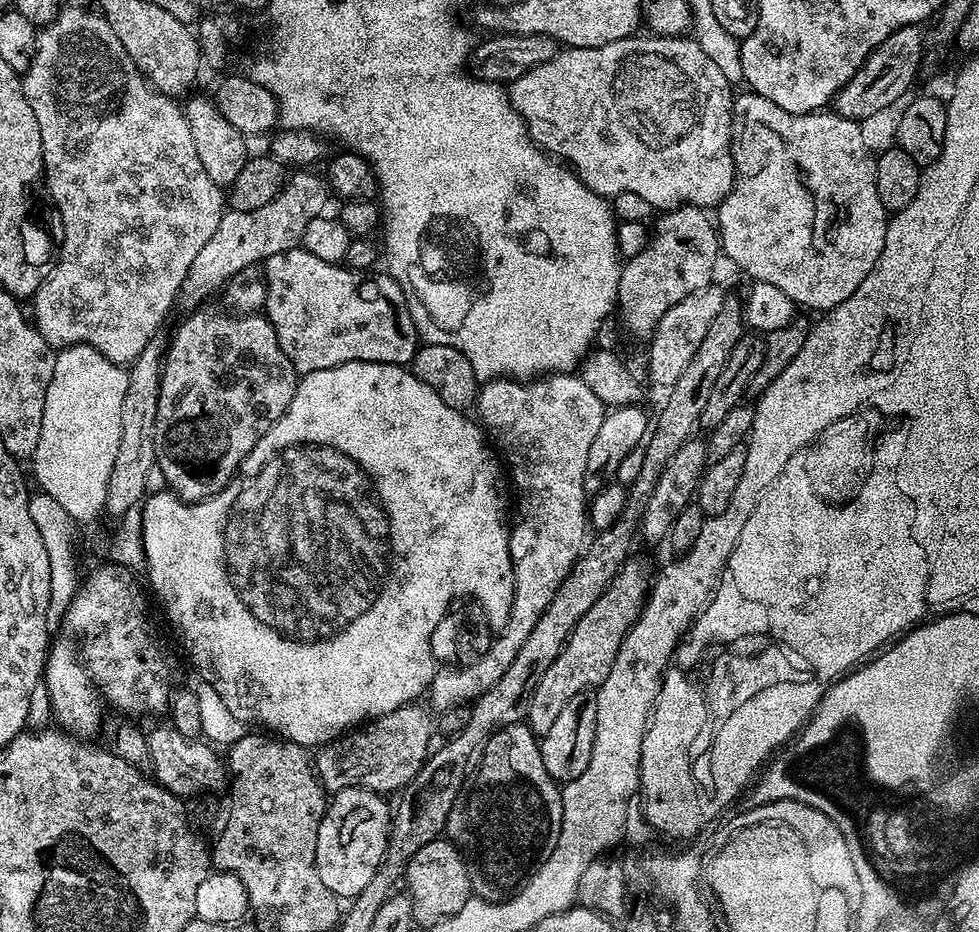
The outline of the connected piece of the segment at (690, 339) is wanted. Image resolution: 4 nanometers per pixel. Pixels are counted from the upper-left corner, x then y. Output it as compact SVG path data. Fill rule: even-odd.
M713 282L702 290L694 290L694 294L686 294L686 298L678 302L678 306L670 306L670 310L662 314L662 322L658 322L658 326L652 331L652 345L646 348L648 379L661 390L672 388L674 382L682 378L682 370L690 366L690 358L698 354L698 346L702 346L702 338L706 338L706 330L710 330L710 322L714 322L726 295L725 289L720 289L718 284Z

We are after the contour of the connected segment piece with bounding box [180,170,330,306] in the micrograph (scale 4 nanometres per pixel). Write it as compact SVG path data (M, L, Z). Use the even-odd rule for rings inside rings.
M312 170L293 171L287 177L284 188L277 197L273 201L267 202L266 206L259 207L258 210L225 211L224 216L218 222L218 230L214 230L210 242L206 242L206 246L202 246L202 250L198 250L198 255L194 258L194 262L180 287L182 300L192 304L188 306L203 305L207 301L204 299L211 292L216 291L217 293L220 289L223 289L224 285L228 283L228 279L234 274L238 274L238 270L246 270L259 265L274 254L282 254L286 250L297 247L303 241L306 226L310 226L310 222L314 222L314 218L321 216L327 209L324 207L328 204L328 196L330 197L327 179L323 175L315 176L310 171Z

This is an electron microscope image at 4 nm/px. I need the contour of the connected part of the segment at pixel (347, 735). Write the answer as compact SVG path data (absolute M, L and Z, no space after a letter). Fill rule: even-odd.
M420 702L404 704L398 710L361 723L323 745L317 751L320 753L314 756L320 783L332 794L348 787L368 788L381 794L403 790L430 755L428 743L432 740L432 720L428 717L429 709L422 705Z

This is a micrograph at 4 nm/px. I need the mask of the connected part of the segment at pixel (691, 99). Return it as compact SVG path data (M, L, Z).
M633 34L622 38L618 42L610 42L606 46L594 46L593 48L569 48L561 47L550 62L542 62L540 66L534 66L526 74L522 74L517 80L511 81L510 95L512 104L518 110L518 114L524 119L524 125L532 140L539 147L559 158L567 167L575 172L576 177L588 188L594 190L599 196L611 198L629 192L639 194L646 198L654 210L667 210L678 208L681 204L692 204L696 208L712 210L719 206L730 194L732 183L736 181L736 167L732 161L732 102L734 99L733 85L729 84L726 77L713 59L702 50L702 46L694 38L682 36L657 36L655 34Z

